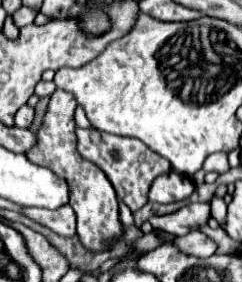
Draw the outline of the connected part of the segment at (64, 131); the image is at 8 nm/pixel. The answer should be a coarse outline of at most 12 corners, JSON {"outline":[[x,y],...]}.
{"outline":[[50,95],[24,155],[72,191],[80,243],[122,239],[112,183],[76,151],[76,99]]}

